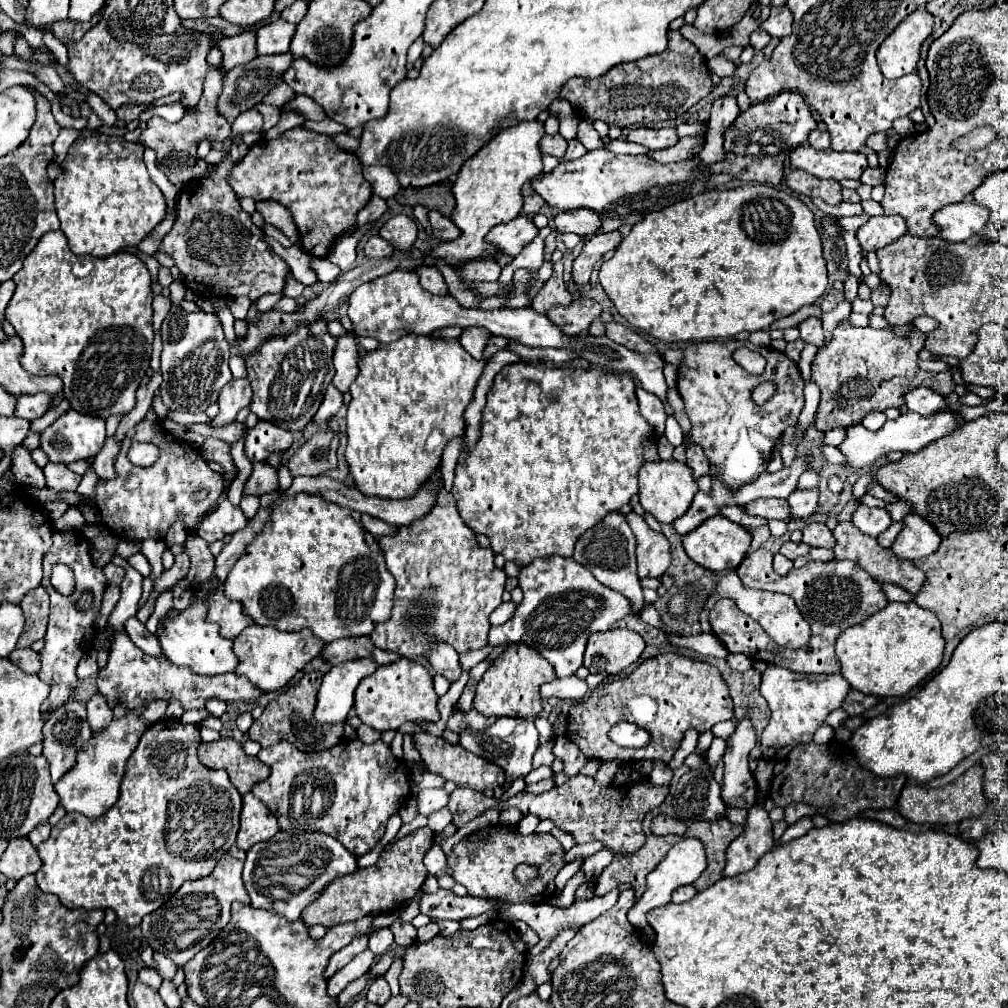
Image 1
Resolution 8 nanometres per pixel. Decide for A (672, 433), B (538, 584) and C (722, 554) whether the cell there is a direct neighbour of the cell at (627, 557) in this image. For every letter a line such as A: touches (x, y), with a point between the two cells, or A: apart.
A: apart
B: touches (604, 583)
C: apart

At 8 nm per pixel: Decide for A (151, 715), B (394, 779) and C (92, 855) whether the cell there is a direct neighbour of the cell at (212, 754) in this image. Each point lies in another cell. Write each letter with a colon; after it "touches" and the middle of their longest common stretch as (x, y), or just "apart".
A: apart
B: touches (266, 777)
C: touches (216, 769)

